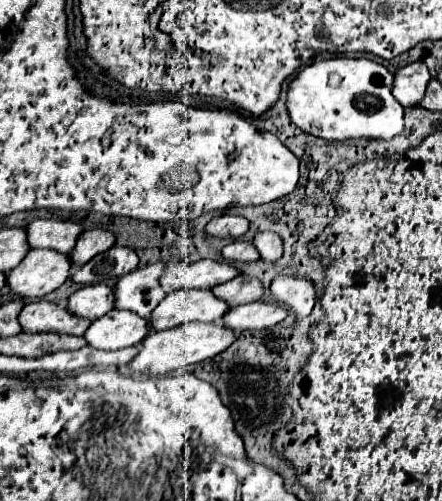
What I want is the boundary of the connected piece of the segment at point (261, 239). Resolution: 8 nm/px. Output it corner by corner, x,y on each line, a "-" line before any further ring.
267,230
267,232
259,232
253,238
255,248
261,252
261,260
265,262
277,262
283,254
283,240
279,234

